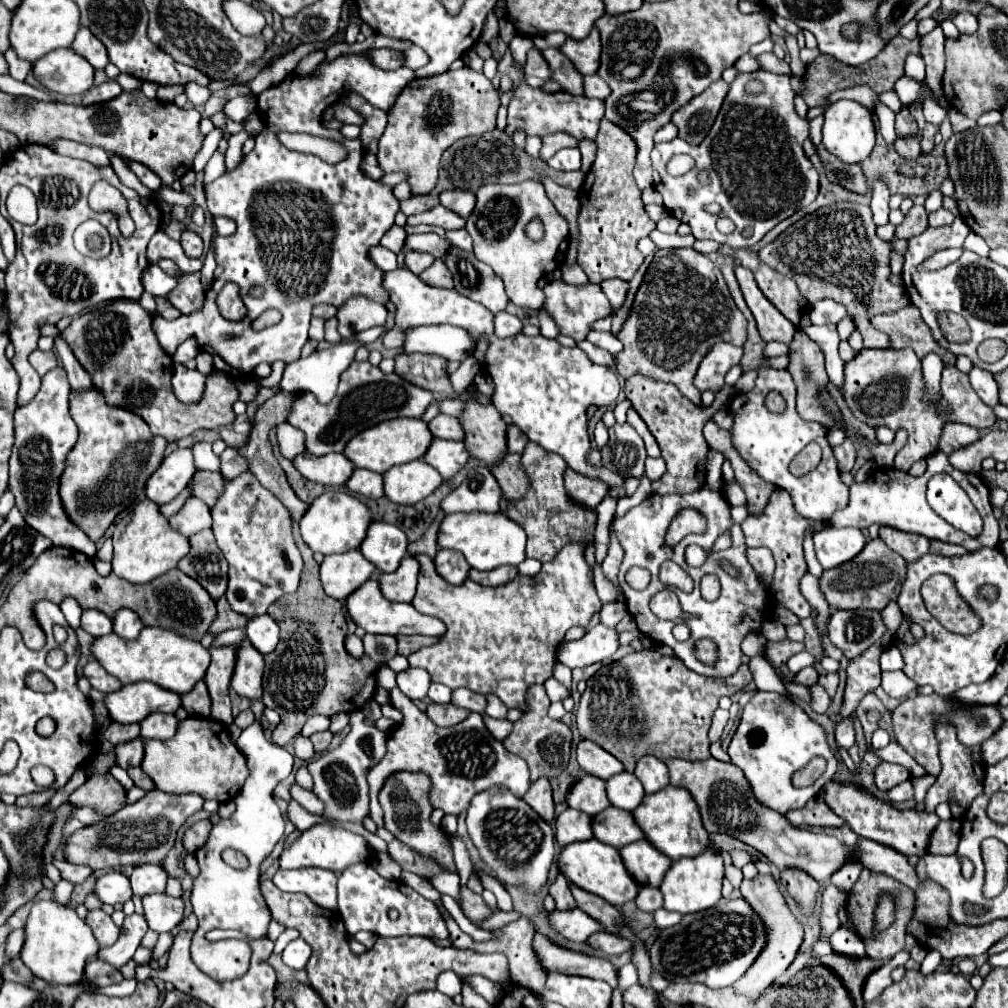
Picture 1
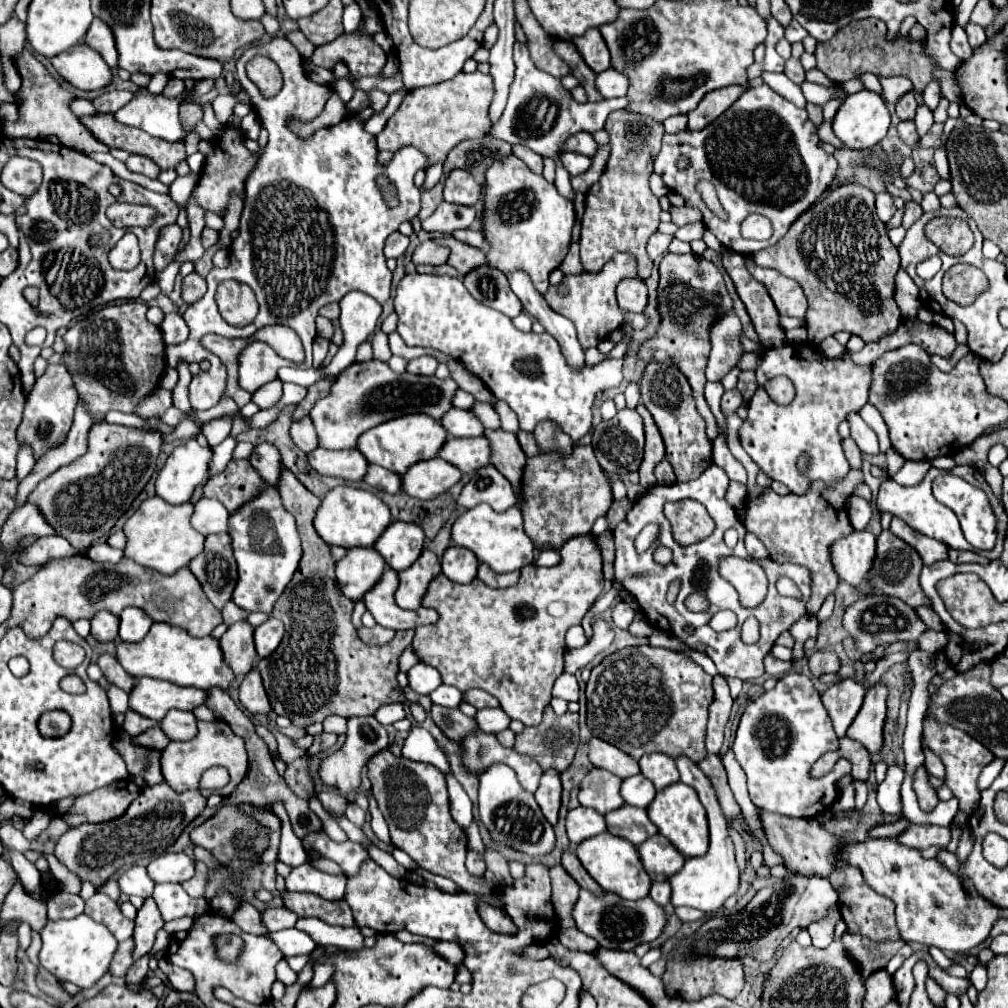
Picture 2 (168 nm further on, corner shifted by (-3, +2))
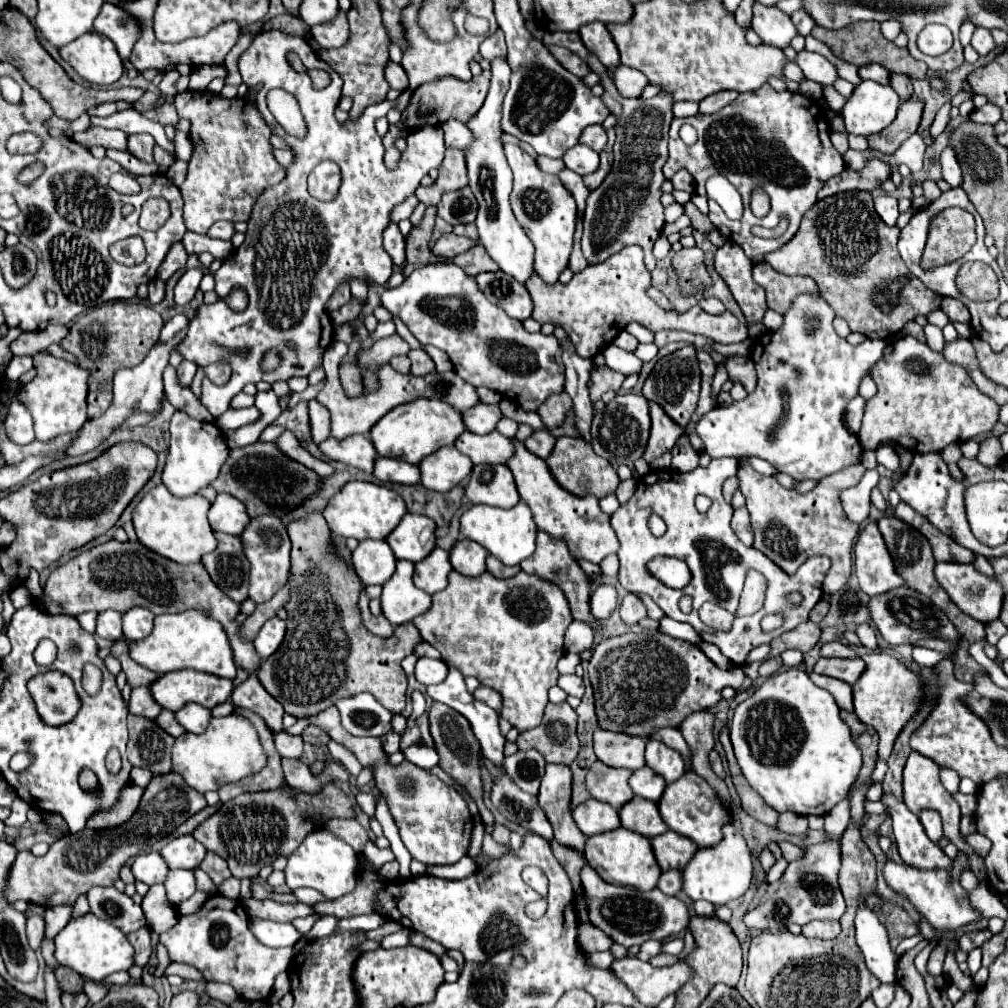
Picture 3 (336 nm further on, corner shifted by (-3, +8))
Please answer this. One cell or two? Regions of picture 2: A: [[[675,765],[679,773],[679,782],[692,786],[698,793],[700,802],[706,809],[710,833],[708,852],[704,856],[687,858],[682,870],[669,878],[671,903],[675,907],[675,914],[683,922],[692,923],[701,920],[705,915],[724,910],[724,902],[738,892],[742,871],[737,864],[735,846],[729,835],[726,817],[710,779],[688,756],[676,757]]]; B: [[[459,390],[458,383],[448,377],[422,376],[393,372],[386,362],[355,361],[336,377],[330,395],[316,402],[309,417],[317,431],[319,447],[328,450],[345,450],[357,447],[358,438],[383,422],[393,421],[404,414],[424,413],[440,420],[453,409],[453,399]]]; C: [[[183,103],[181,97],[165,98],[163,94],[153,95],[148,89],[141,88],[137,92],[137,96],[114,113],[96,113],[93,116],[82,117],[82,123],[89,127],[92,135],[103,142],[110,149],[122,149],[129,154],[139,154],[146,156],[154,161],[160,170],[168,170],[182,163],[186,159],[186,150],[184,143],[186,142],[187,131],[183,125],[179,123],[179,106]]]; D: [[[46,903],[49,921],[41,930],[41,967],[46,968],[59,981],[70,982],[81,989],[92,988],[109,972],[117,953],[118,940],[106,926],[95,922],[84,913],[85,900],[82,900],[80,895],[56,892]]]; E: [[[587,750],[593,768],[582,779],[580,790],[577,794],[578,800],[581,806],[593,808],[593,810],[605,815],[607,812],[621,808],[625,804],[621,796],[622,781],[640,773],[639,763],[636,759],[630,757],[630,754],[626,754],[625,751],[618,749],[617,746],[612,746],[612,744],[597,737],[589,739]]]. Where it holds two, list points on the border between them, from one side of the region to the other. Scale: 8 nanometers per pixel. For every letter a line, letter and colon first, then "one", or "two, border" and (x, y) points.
A: two, border (675, 907), (695, 907), (705, 914)
B: one
C: two, border (113, 113), (113, 117), (125, 125), (141, 128), (163, 140), (181, 141), (183, 143)
D: two, border (83, 913), (79, 913), (71, 918), (49, 921)
E: two, border (593, 767), (607, 769), (611, 773), (623, 778)

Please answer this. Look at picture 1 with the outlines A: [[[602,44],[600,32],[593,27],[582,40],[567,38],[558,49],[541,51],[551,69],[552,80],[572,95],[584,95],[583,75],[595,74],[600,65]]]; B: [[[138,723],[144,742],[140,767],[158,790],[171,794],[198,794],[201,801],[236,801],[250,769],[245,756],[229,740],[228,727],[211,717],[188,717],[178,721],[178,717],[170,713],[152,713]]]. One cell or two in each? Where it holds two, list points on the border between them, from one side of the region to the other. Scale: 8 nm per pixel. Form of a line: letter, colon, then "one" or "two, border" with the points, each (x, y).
A: two, border (557, 49), (571, 62), (582, 75)
B: two, border (178, 721), (174, 733), (170, 737), (166, 739), (143, 739)

